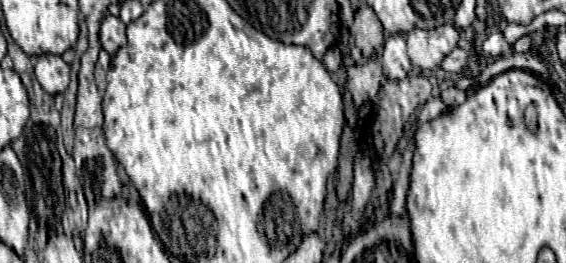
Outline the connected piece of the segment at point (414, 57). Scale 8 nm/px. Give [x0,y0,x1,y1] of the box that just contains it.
[407,23,459,69]

